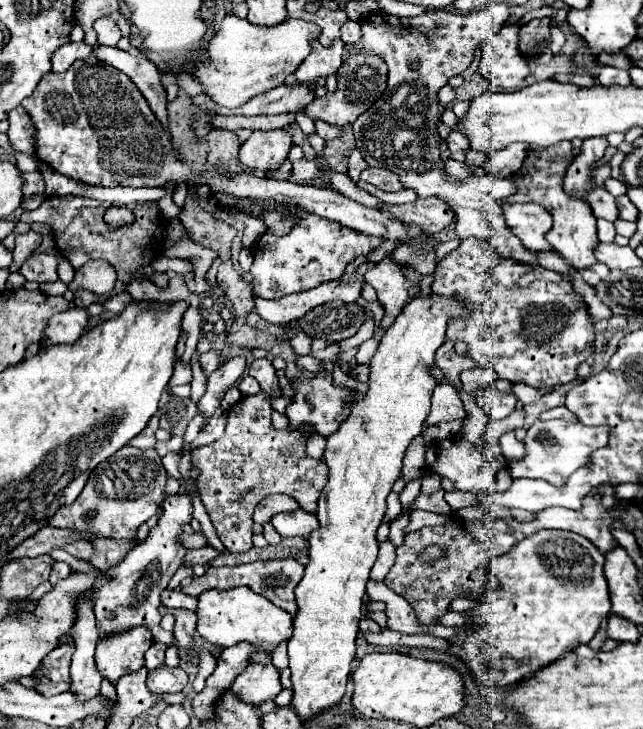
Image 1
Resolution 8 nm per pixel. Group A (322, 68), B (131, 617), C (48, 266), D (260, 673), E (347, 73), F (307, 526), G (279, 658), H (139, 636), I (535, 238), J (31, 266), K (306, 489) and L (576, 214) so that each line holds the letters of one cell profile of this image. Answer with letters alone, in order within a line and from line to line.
A
B
C J
D
E
F
G
H
I
K
L

